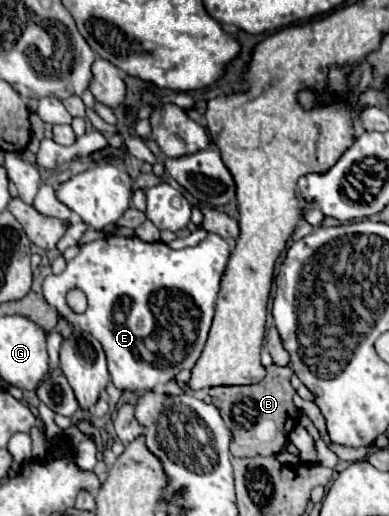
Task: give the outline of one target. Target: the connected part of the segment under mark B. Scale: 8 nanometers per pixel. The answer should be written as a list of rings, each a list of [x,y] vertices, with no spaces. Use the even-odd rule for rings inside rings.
[[[270,364],[268,374],[258,384],[250,386],[218,386],[210,388],[214,404],[220,408],[222,418],[232,434],[230,452],[232,456],[274,456],[284,446],[288,434],[298,424],[300,410],[294,406],[294,388],[290,386],[292,368]]]

